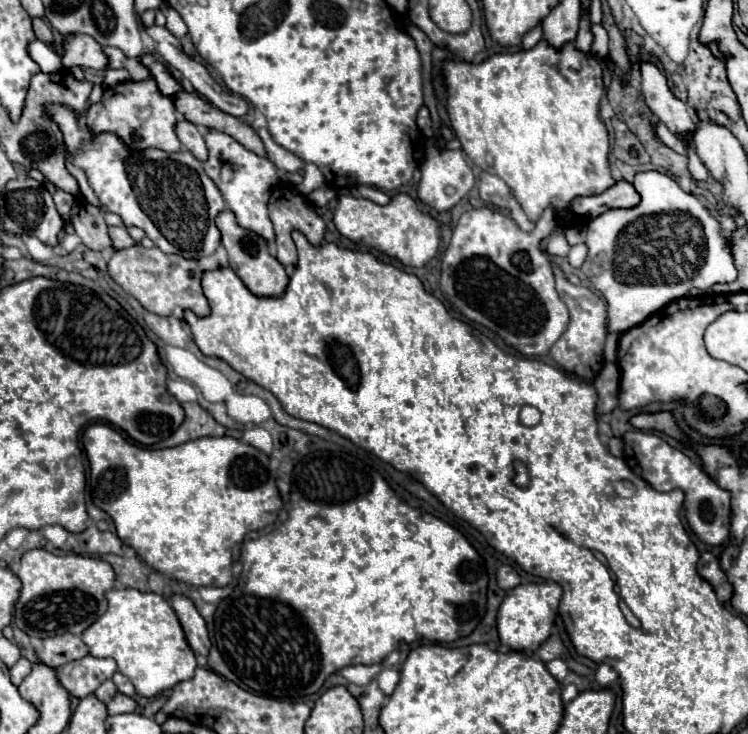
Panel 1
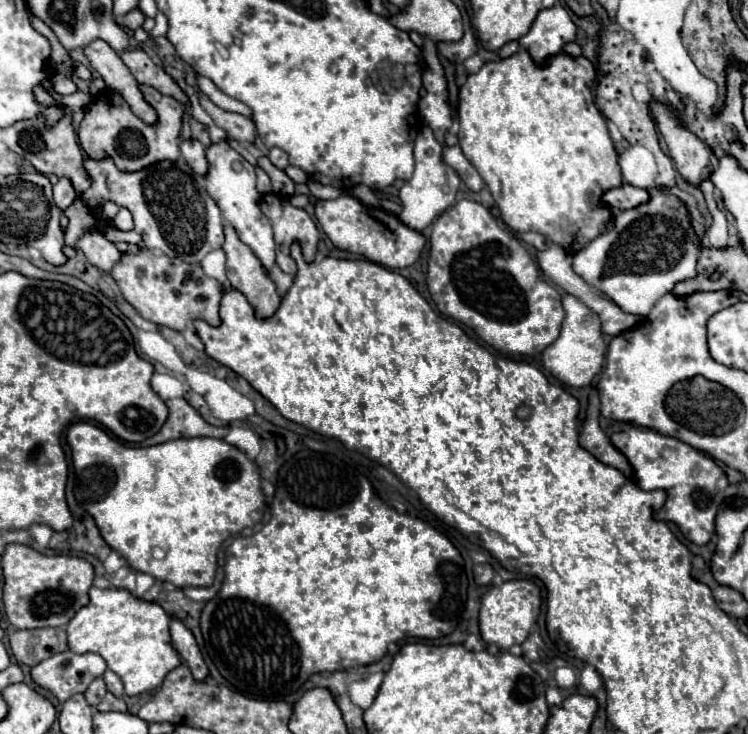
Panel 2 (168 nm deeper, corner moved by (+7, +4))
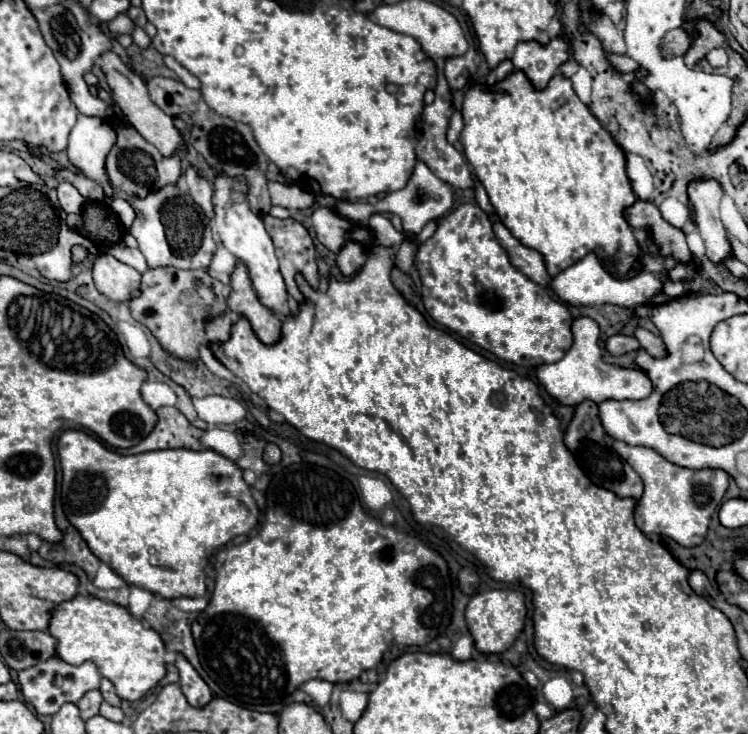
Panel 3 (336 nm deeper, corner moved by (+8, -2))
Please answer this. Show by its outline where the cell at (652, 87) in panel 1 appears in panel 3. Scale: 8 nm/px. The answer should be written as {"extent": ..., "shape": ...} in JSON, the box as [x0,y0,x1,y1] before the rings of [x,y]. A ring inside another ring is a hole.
{"extent":[688,178,732,262],"shape":[[[714,178],[690,180],[688,184],[688,198],[694,206],[694,222],[704,238],[706,256],[712,262],[722,262],[732,252],[726,228],[720,220],[722,194],[722,186]]]}

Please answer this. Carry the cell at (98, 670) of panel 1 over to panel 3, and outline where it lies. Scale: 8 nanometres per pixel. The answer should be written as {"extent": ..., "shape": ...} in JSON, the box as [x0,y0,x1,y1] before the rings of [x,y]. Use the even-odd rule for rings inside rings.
{"extent":[18,656,102,716],"shape":[[[54,656],[52,660],[40,662],[28,670],[18,672],[18,684],[20,684],[20,690],[26,698],[26,702],[30,702],[36,708],[36,712],[42,716],[56,714],[60,710],[60,706],[66,702],[78,702],[88,690],[94,690],[100,686],[100,678],[102,676],[94,662],[84,662],[80,666],[72,666],[64,660],[60,660],[58,656]]]}

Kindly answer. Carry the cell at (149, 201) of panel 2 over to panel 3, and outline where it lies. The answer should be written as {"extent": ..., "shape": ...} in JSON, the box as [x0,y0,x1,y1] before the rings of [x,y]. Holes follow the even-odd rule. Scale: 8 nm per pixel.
{"extent":[130,184,218,268],"shape":[[[166,184],[148,196],[132,196],[130,206],[136,212],[136,220],[130,234],[138,240],[138,248],[144,254],[150,268],[174,266],[174,268],[208,268],[212,256],[218,248],[210,220],[198,204],[194,204],[188,194],[184,194],[176,184]]]}

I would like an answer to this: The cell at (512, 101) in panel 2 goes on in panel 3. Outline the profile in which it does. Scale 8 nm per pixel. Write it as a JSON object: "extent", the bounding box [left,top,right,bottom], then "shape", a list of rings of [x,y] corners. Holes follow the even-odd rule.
{"extent":[460,70,638,276],"shape":[[[514,70],[494,86],[474,84],[464,96],[462,116],[464,130],[460,140],[464,156],[486,188],[500,222],[524,246],[538,250],[546,258],[546,268],[552,276],[598,248],[608,256],[618,248],[624,248],[626,254],[638,252],[636,238],[624,218],[624,208],[636,202],[624,170],[624,150],[576,96],[570,78],[556,74],[544,90],[536,90],[522,70]]]}

